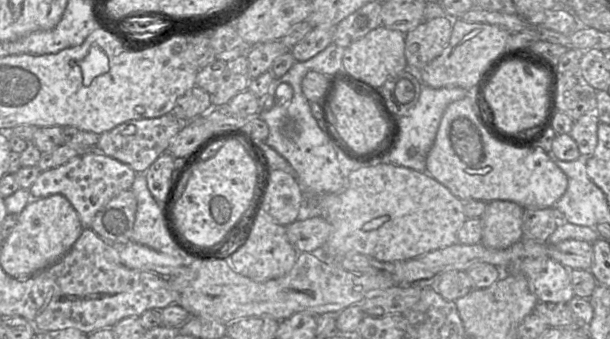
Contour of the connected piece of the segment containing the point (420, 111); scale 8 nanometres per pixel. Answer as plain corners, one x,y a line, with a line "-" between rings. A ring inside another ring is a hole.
422,85
416,105
405,116
399,117
401,126
400,140
395,150
388,157
387,162
426,172
427,154
435,141
444,111
451,103
461,100
468,95
470,95
470,91
463,88
431,88

